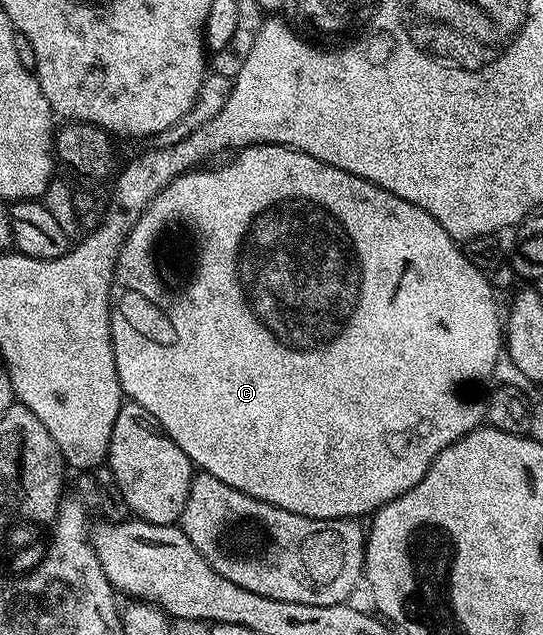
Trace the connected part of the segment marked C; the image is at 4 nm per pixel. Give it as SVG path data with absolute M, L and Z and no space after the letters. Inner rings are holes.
M257 143L255 147L241 148L234 157L231 163L226 163L215 171L191 169L180 178L174 179L172 185L168 185L168 189L164 189L160 197L152 201L152 205L148 205L148 209L140 217L140 221L136 221L132 233L122 246L114 270L114 289L110 301L110 340L114 346L114 360L123 396L129 402L148 409L148 413L156 417L166 436L176 441L180 449L184 449L184 453L198 471L207 471L212 477L224 481L224 485L240 489L240 493L248 493L260 501L313 519L358 519L363 517L362 515L373 516L374 512L388 501L408 493L408 489L415 487L425 477L432 461L439 453L456 440L463 439L468 432L483 422L483 400L470 395L466 386L488 378L498 363L498 354L501 356L504 351L504 323L500 315L498 319L498 303L494 300L496 292L490 286L487 272L476 269L476 265L468 261L465 250L452 236L427 211L404 201L404 197L396 197L396 193L388 193L388 189L380 189L364 177L356 177L352 173L344 173L344 169L336 169L324 161L316 161L316 157L303 151L296 151L293 147L281 147L275 143Z

